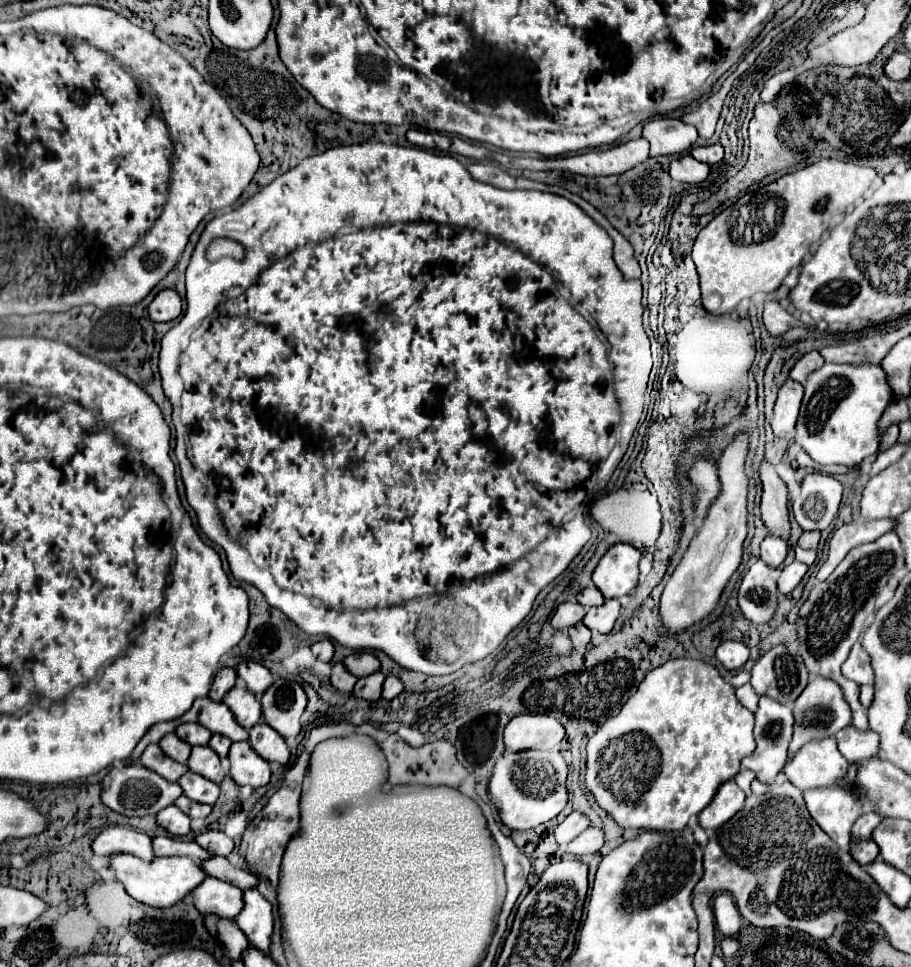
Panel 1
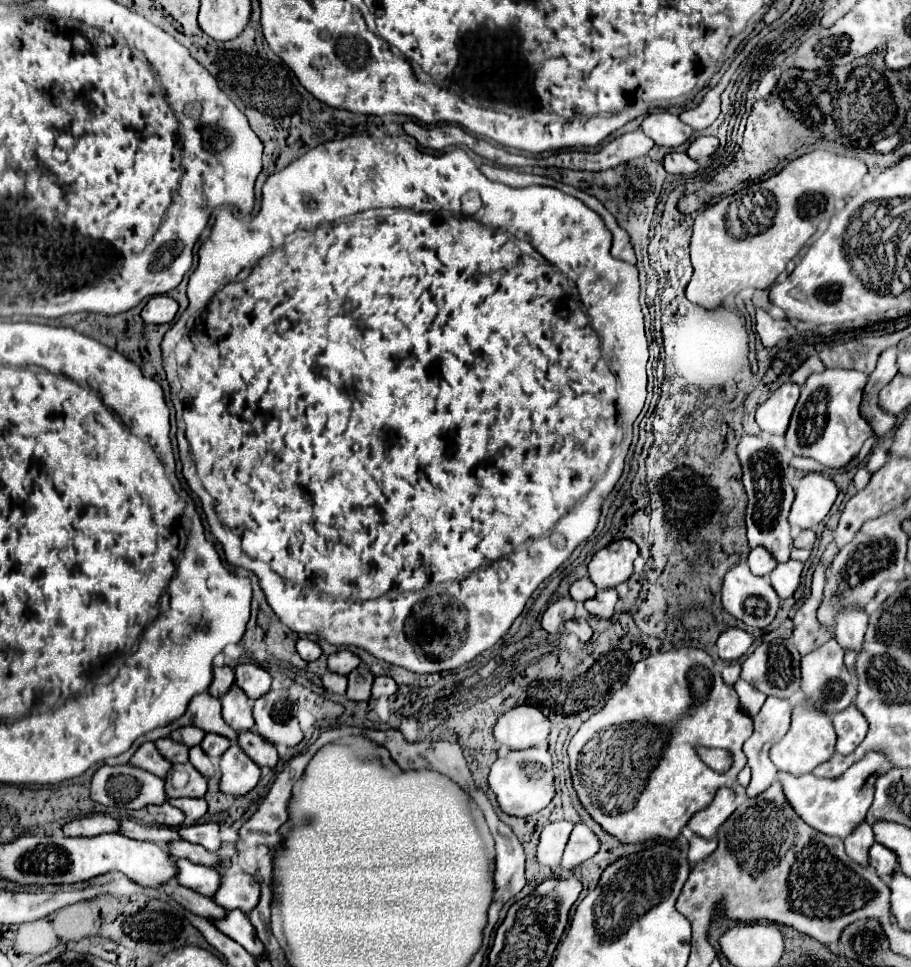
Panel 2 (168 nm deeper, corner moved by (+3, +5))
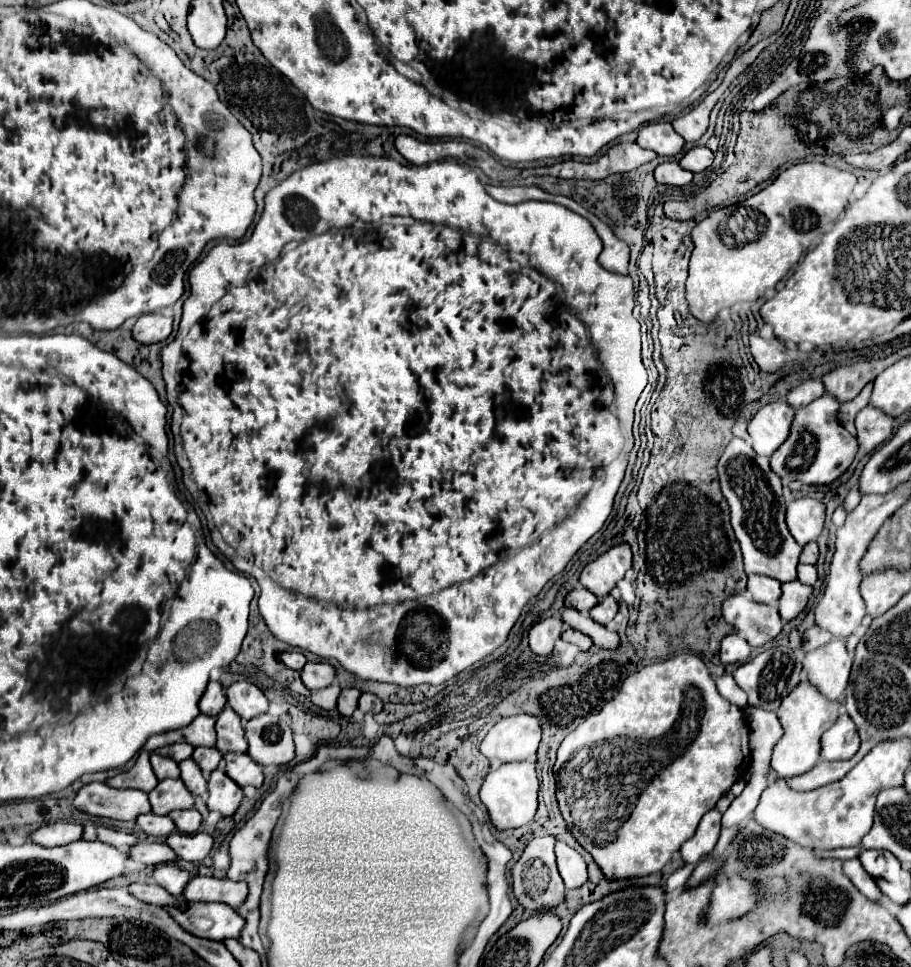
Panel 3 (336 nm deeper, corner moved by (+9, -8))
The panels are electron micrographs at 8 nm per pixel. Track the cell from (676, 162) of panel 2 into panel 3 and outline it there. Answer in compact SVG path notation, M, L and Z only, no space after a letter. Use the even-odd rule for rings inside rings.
M666 161L666 163L660 163L656 167L656 173L654 173L656 181L658 183L664 183L664 185L676 185L676 187L682 187L682 185L688 185L692 181L692 173L682 169L676 161Z

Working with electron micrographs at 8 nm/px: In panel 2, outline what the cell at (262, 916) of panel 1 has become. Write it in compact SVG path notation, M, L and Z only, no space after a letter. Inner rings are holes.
M244 872L238 874L224 874L220 878L220 888L216 890L216 896L212 900L220 904L226 910L242 910L250 912L260 898L260 884Z

